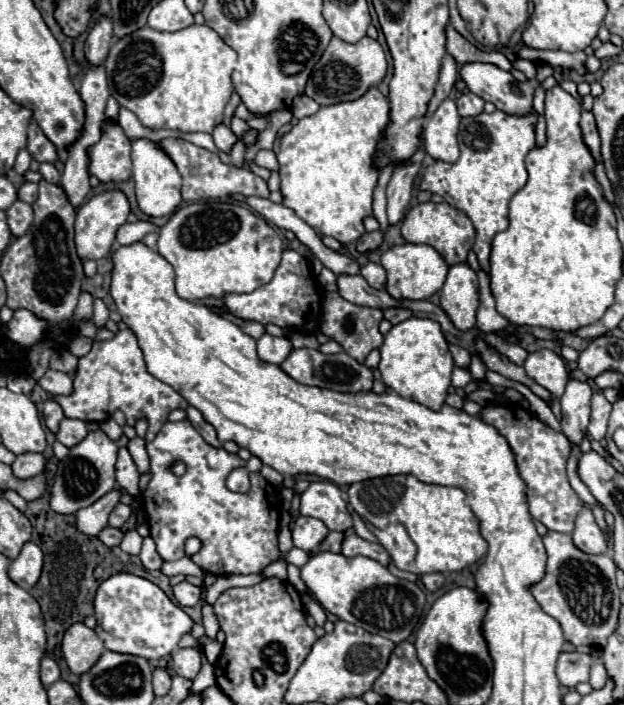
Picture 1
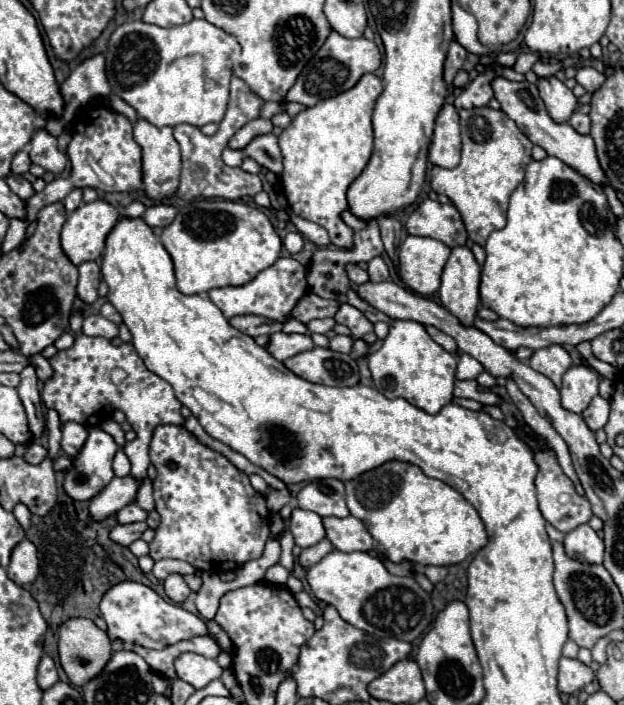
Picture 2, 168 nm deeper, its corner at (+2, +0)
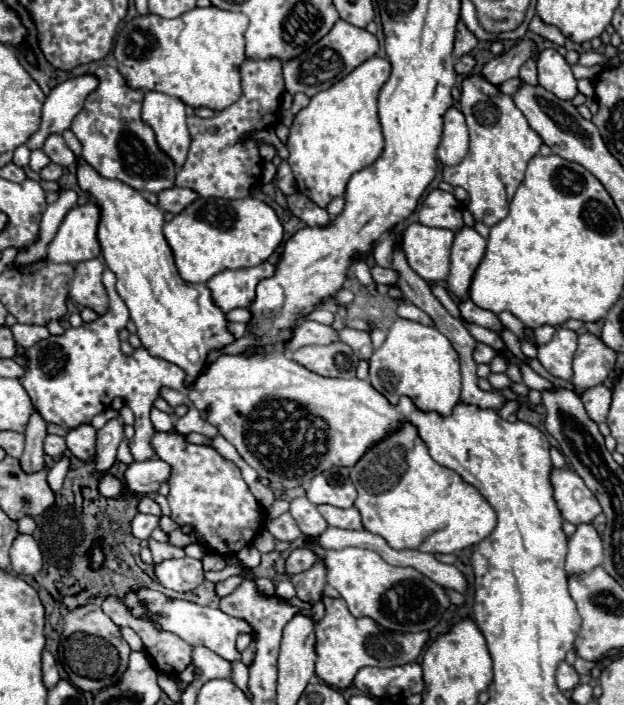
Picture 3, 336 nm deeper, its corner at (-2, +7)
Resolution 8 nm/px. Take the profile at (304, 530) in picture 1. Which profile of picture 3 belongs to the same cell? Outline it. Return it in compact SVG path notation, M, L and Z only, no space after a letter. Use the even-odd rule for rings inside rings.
M294 498L290 502L290 514L298 522L304 536L318 536L326 530L326 520L308 498Z

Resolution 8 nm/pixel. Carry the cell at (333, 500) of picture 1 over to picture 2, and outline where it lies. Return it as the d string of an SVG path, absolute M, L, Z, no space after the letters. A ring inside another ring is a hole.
M320 479L308 483L296 495L298 507L314 511L320 517L348 517L350 511L344 499L344 483L338 479Z

